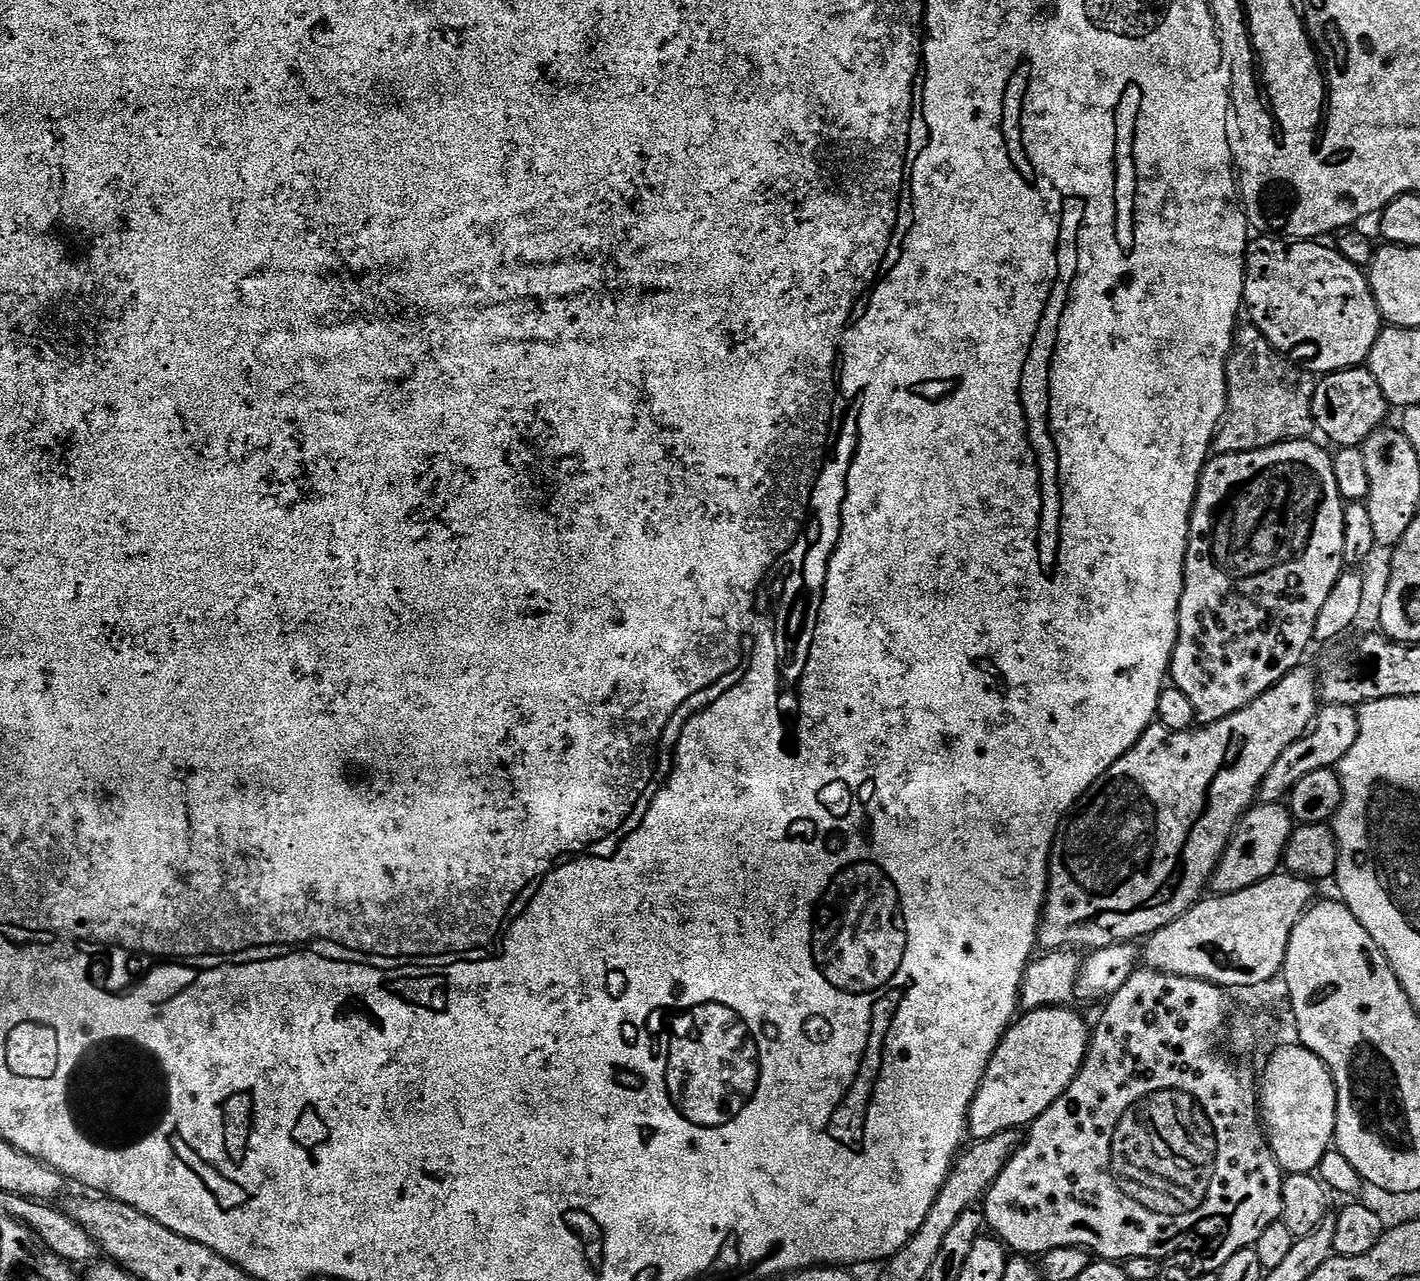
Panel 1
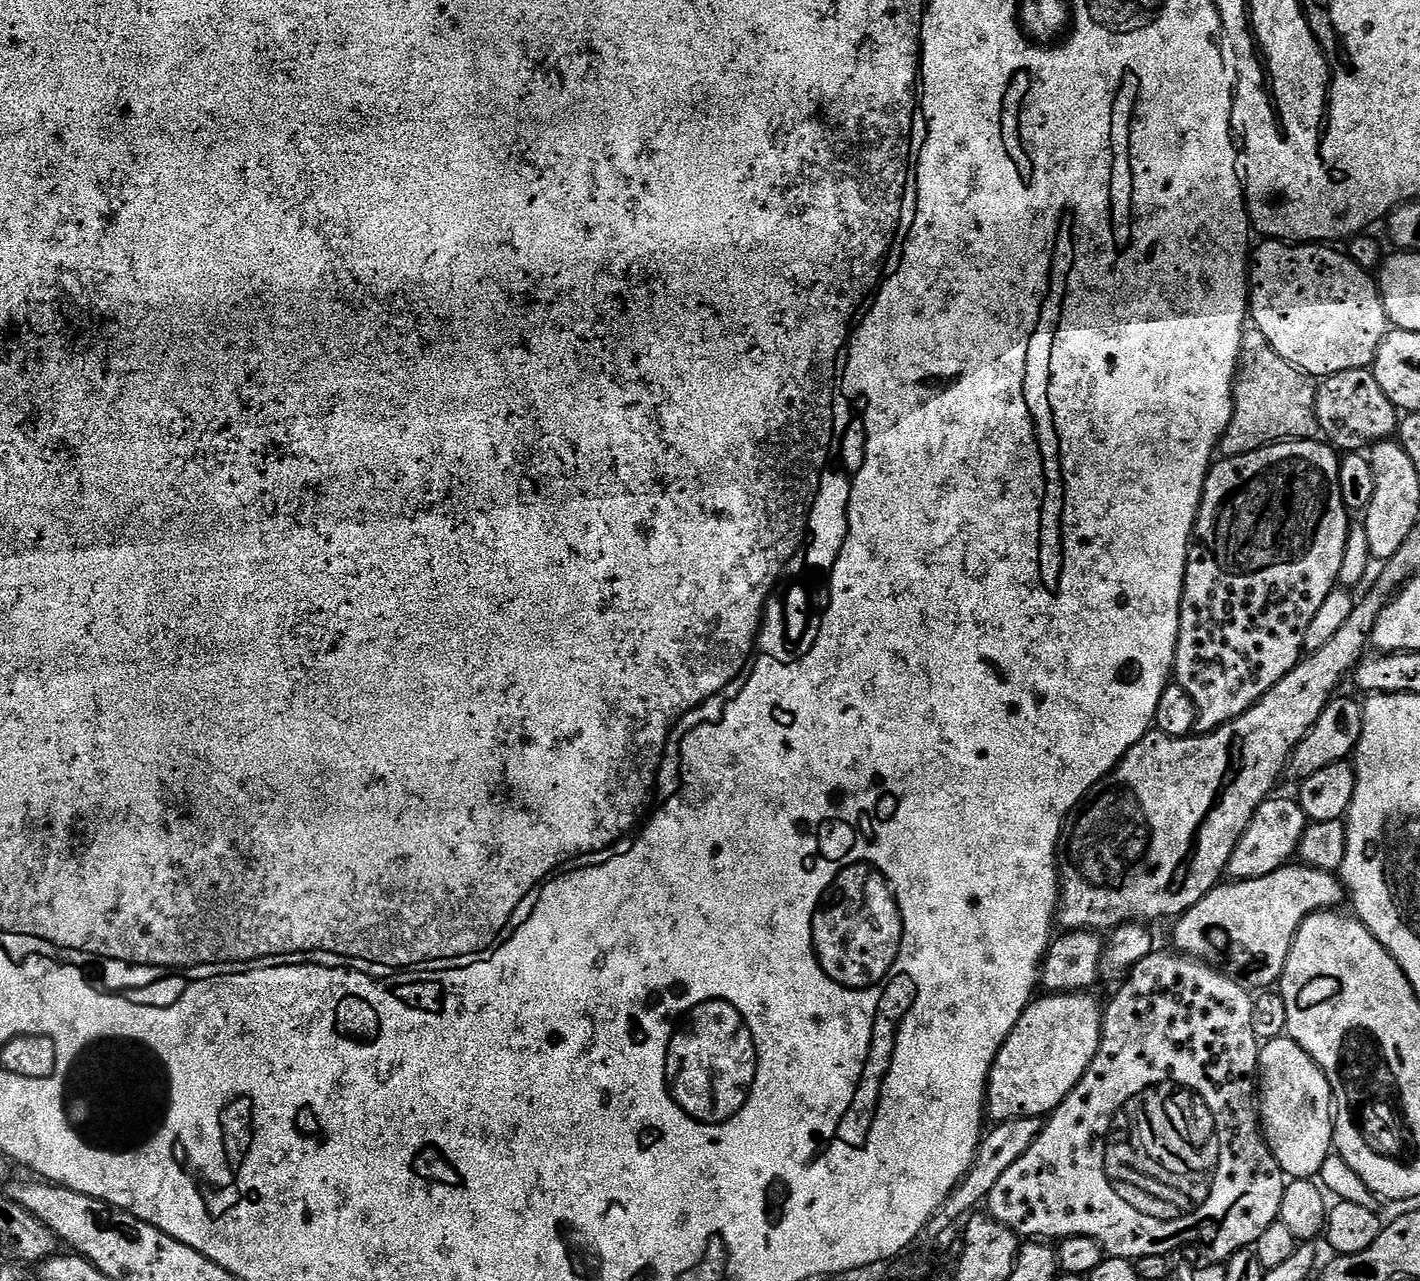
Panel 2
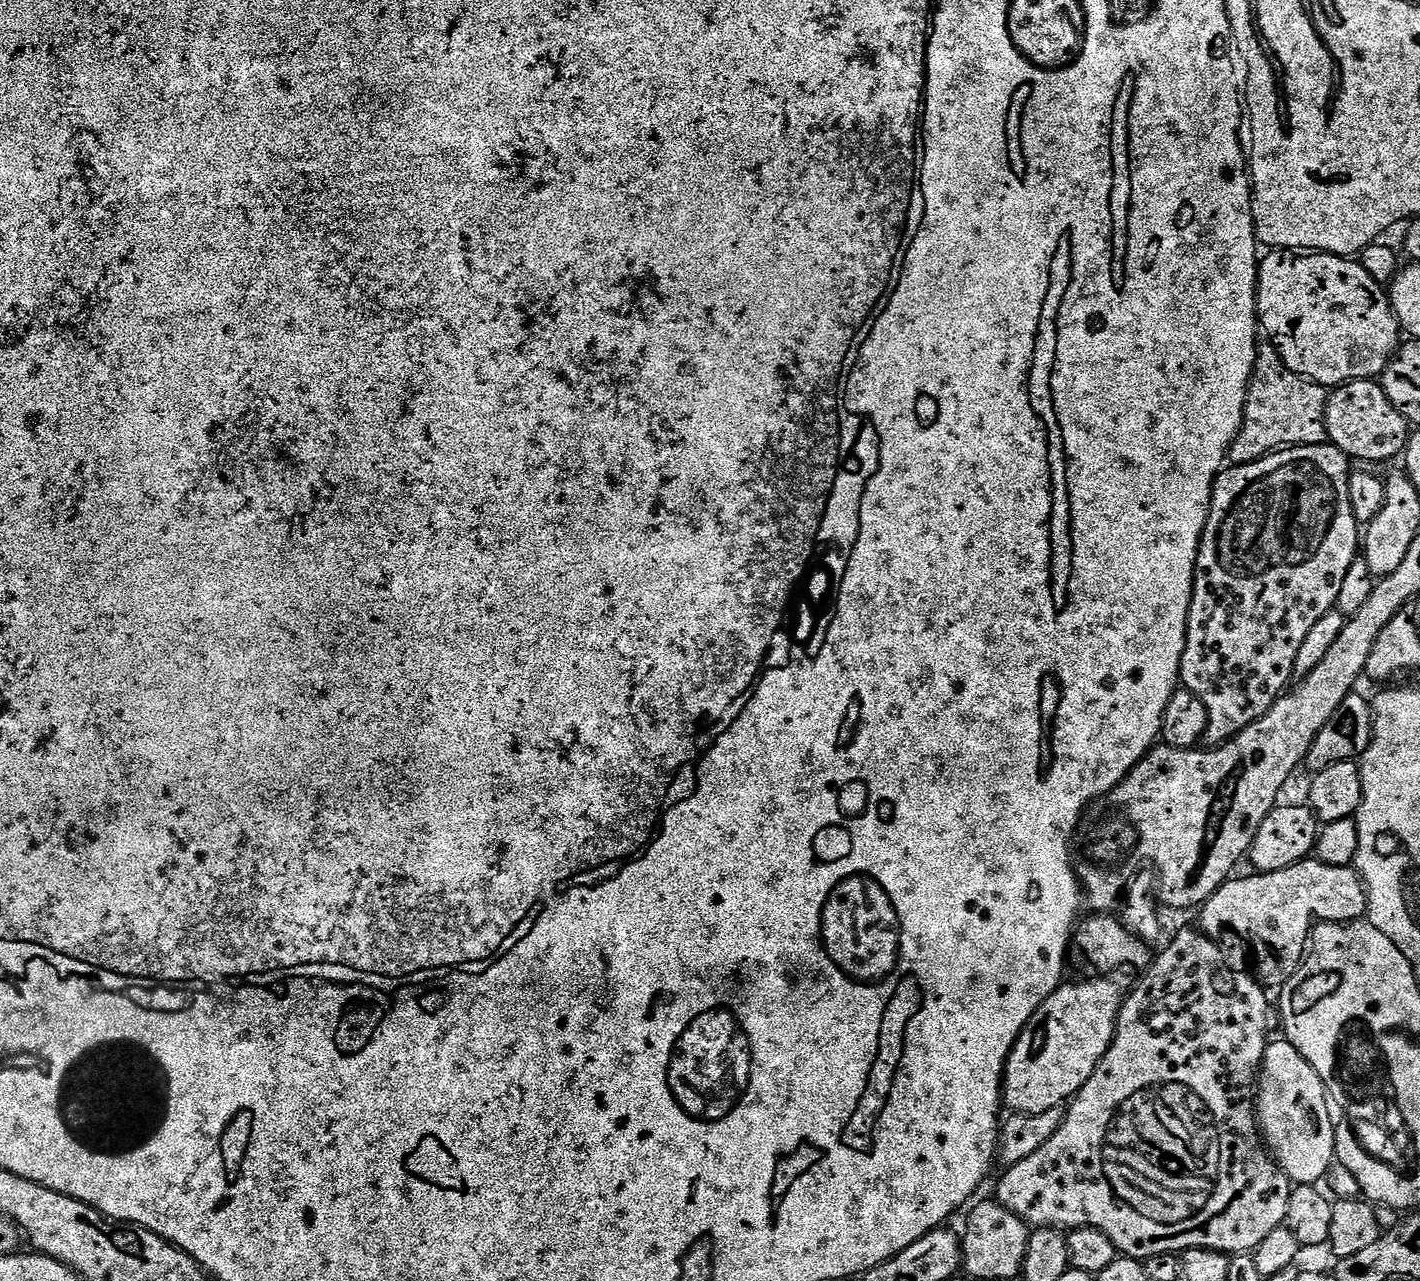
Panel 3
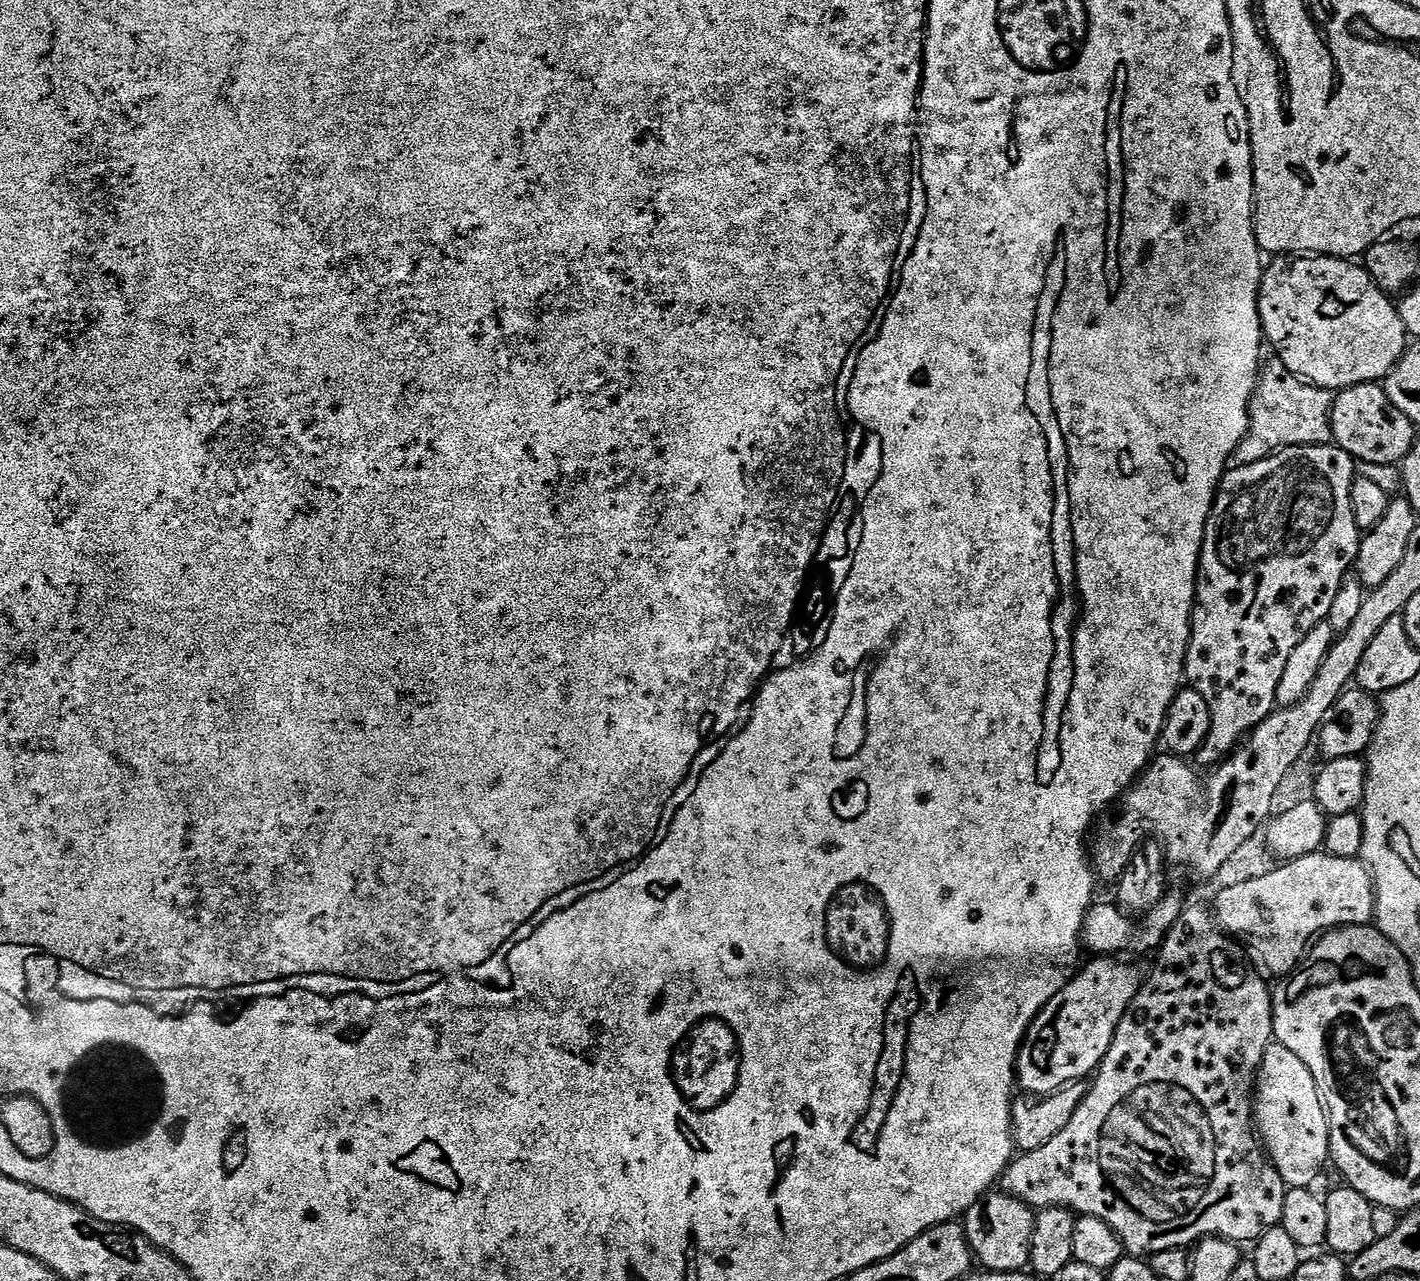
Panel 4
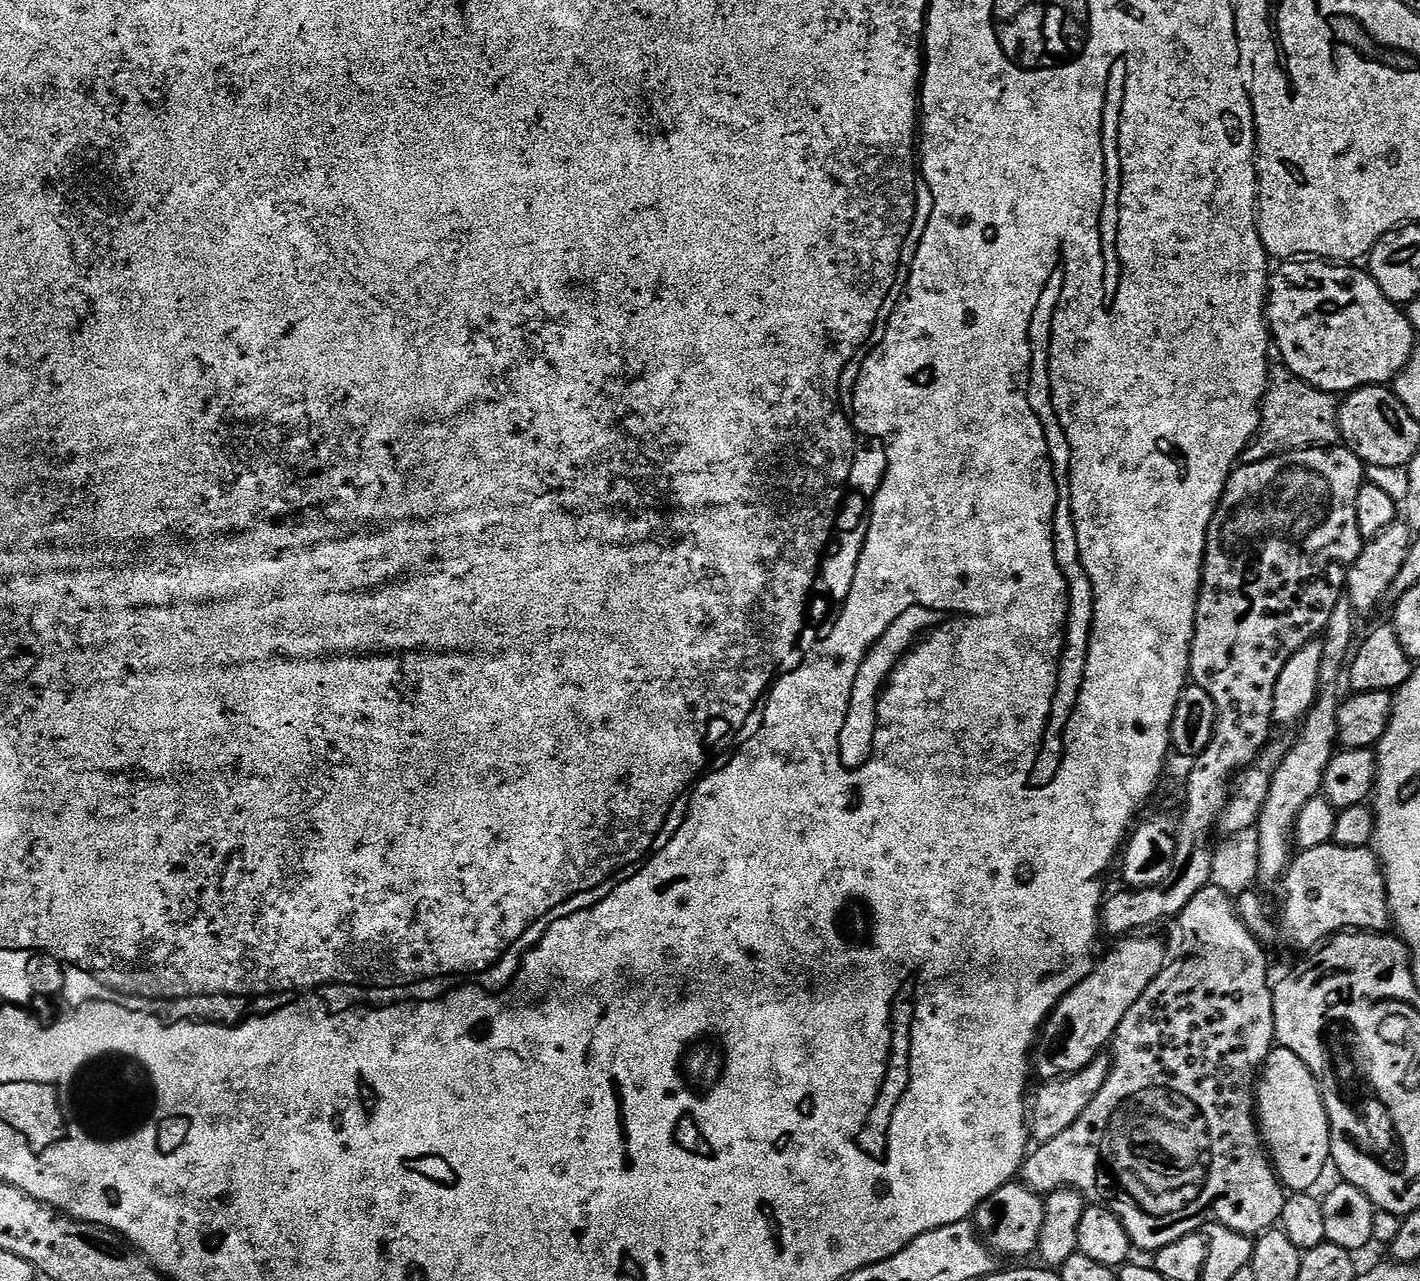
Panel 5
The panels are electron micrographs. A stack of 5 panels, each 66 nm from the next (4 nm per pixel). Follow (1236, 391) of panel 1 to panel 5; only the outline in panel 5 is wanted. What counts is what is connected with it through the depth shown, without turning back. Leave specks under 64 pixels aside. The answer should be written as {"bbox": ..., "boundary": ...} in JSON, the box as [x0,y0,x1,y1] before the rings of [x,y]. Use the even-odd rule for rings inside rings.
{"bbox":[1244,366,1341,464],"boundary":[[[1283,366],[1273,367],[1268,378],[1268,391],[1260,406],[1260,430],[1244,450],[1244,464],[1258,464],[1306,448],[1331,448],[1341,443],[1340,404],[1330,392],[1310,386]]]}

